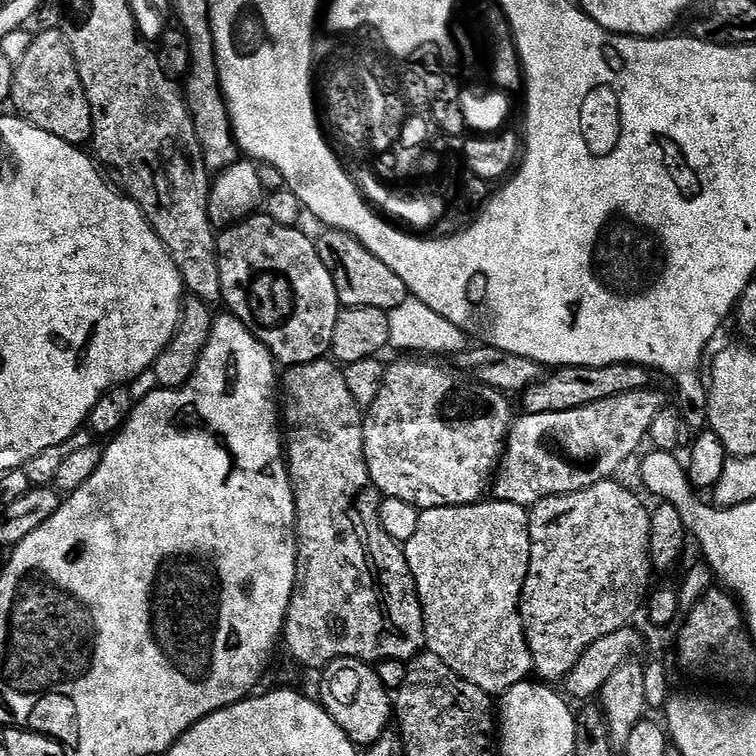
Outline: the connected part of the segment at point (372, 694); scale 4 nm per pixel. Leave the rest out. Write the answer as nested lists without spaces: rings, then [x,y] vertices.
[[[338,657],[325,665],[320,676],[318,699],[324,708],[342,726],[342,734],[357,746],[367,746],[387,731],[394,716],[394,700],[388,696],[388,688],[380,681],[380,676],[371,663],[354,657]]]

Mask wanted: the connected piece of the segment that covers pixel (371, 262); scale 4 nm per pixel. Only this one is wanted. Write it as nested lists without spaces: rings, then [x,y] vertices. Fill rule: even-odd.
[[[328,228],[316,241],[316,249],[318,258],[322,258],[326,270],[330,270],[334,278],[334,290],[338,290],[338,298],[343,307],[374,306],[389,313],[409,299],[406,282],[402,282],[402,278],[398,278],[398,274],[394,274],[386,262],[374,258],[374,254],[370,254],[370,250],[366,250],[366,246],[359,244],[350,233]]]

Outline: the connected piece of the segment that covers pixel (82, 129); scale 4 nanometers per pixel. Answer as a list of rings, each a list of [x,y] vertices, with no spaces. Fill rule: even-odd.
[[[53,30],[31,37],[32,45],[14,64],[10,104],[38,130],[46,130],[46,134],[54,134],[54,138],[62,138],[67,144],[84,146],[92,139],[92,107],[84,93],[69,41],[62,33]]]

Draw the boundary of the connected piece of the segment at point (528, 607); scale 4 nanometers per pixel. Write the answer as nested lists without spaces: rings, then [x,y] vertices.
[[[615,479],[600,480],[597,484],[590,484],[587,488],[577,492],[567,492],[561,496],[545,496],[543,500],[533,504],[528,513],[528,529],[530,530],[530,562],[528,573],[524,579],[524,589],[520,592],[520,621],[524,624],[524,637],[528,643],[528,649],[532,655],[532,666],[535,675],[544,682],[563,681],[568,671],[575,666],[578,658],[598,638],[606,634],[614,634],[618,629],[625,627],[628,620],[636,612],[636,599],[640,596],[640,587],[648,580],[650,563],[648,554],[648,542],[650,540],[650,517],[649,509],[644,509],[644,504],[628,488],[615,484]]]

